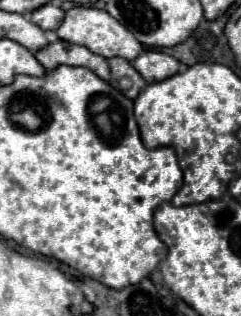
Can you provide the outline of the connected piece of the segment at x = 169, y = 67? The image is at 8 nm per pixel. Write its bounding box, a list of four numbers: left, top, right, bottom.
[133,50,179,82]

